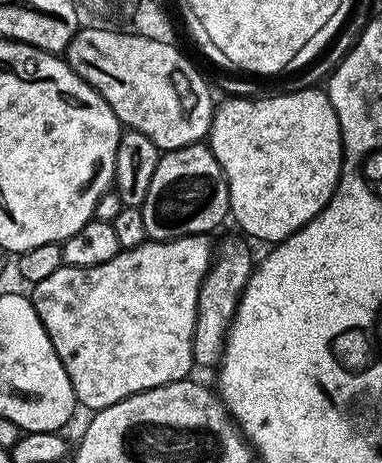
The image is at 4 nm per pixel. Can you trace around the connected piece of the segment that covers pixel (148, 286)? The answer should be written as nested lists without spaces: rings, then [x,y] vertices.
[[[193,234],[183,238],[173,238],[167,242],[147,240],[131,250],[119,250],[116,256],[112,256],[112,260],[104,264],[96,264],[96,268],[76,268],[63,264],[59,270],[52,272],[52,276],[33,283],[32,301],[36,308],[36,316],[40,316],[42,327],[46,329],[52,340],[52,348],[56,348],[56,356],[60,356],[60,364],[64,364],[64,372],[68,372],[68,380],[74,389],[75,399],[81,405],[83,402],[88,408],[87,411],[103,410],[133,394],[160,388],[164,384],[181,382],[191,377],[190,370],[195,369],[192,356],[192,332],[196,324],[200,284],[206,273],[210,271],[210,263],[216,253],[212,242],[210,246],[210,240],[212,240],[210,234]]]

